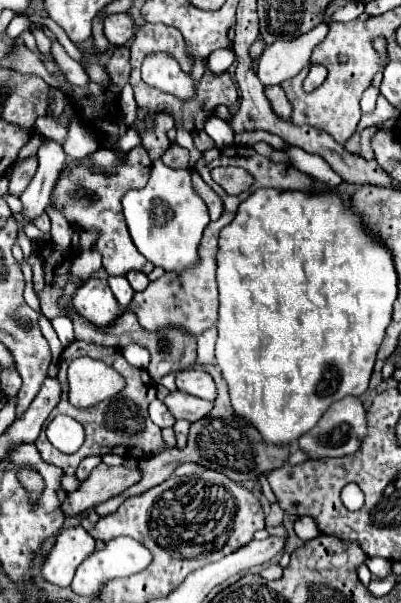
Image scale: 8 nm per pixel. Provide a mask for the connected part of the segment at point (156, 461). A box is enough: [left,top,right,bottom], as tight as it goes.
[97,374,289,516]

